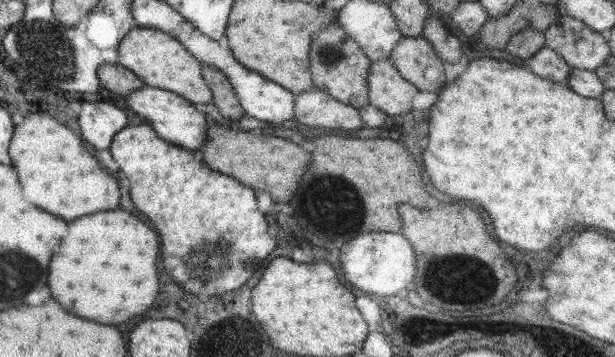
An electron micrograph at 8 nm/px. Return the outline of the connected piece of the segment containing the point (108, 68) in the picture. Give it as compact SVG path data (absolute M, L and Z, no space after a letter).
M107 62L97 67L97 78L101 89L105 88L111 94L120 94L121 99L127 93L140 89L144 85L144 82L129 69Z

